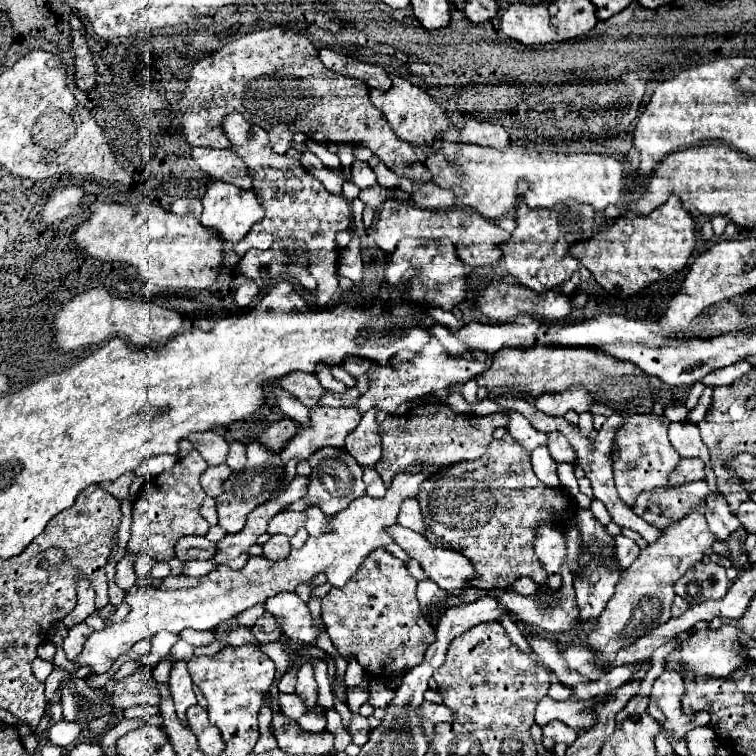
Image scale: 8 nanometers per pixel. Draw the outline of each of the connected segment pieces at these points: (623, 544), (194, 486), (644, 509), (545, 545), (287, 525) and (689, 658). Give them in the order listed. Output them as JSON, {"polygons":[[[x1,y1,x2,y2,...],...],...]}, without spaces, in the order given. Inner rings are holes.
{"polygons":[[[622,534,616,536,616,548,618,548,618,562,622,568,626,568,630,562,634,562,640,554,640,548,636,546,636,542]],[[192,450,186,458,180,458,172,470,156,476,154,492,138,496,134,500,128,550,115,568,115,582,122,590,132,588,137,579,132,556,146,554,154,562,168,562,174,558,174,546,182,536,206,536,210,524,200,516,200,506,206,498,200,486,200,476,206,468,206,460,202,460,202,456,198,456,198,452]],[[686,484,682,488,666,488,666,490,650,490,642,492,632,510,656,528,668,528,688,516,690,512,704,512,704,498,708,494,708,484]],[[548,524,538,530,536,536,536,556,542,560,542,566,548,572,546,586,552,590,558,590,562,586,562,562,566,560,566,540,562,528,554,528,554,524]],[[282,512,274,516,268,524,268,534,286,534,294,536,306,524,306,512]],[[726,624,720,630,698,630,692,634,692,638,688,638,682,648,670,652,666,656,666,670,676,670,676,672,690,672,694,676,712,676,712,678,726,678,730,676,734,670,742,668,742,664,746,664,748,660,738,656,734,650,742,648,738,644,738,628]]]}

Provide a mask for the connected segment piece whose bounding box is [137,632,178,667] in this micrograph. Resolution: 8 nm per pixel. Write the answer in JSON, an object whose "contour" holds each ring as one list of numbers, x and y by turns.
{"contour":[[160,632,158,636,150,639,151,652,146,656,139,658,137,662,140,665,154,667,160,662,178,641,178,636,170,634,170,632]]}

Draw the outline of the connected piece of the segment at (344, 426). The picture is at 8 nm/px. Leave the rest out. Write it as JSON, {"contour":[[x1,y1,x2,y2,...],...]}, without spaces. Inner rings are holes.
{"contour":[[314,408,310,410,310,428,300,428,298,436,290,440,286,450,282,450,280,458,282,462,288,462,290,458,306,460,320,448,332,446,342,448,346,436,358,426,362,418,362,412,358,408]]}

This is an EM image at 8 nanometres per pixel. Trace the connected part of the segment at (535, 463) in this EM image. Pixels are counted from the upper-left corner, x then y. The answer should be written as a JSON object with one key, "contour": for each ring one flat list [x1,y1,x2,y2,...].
{"contour":[[536,448,532,452,532,468,536,472,536,476,544,482,544,484,550,484,552,488,560,488,560,480,556,476,556,462,554,458,550,456,548,448]]}

